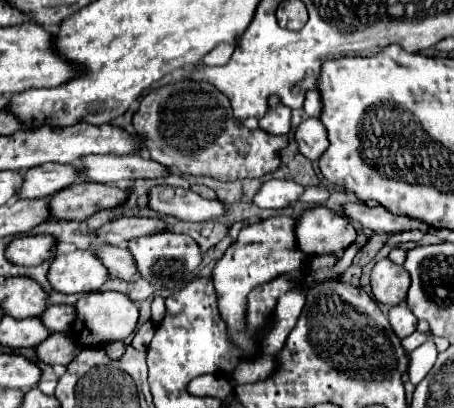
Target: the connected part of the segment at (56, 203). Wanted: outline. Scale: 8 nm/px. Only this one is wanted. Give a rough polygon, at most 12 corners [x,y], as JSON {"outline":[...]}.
{"outline":[[79,182],[49,200],[57,220],[83,220],[123,204],[127,192]]}

